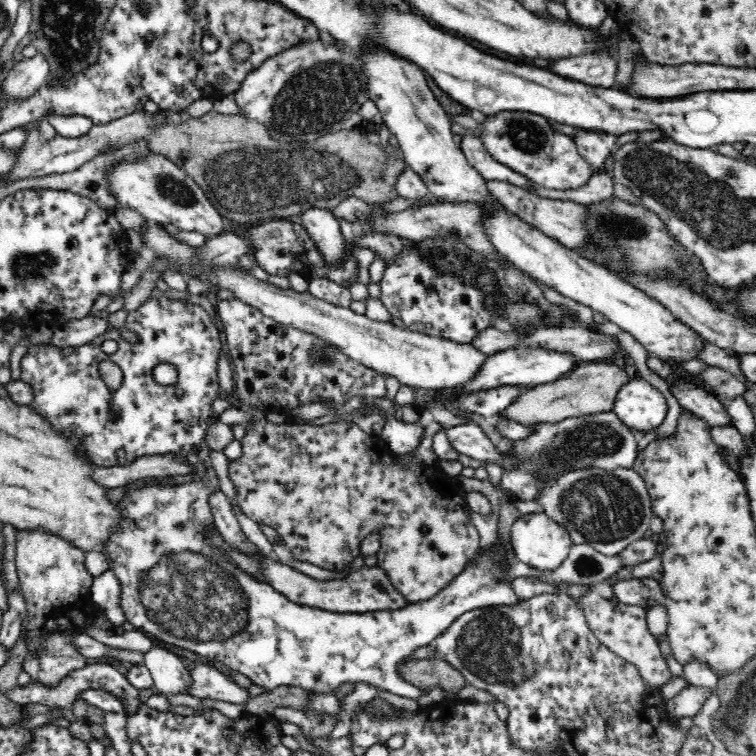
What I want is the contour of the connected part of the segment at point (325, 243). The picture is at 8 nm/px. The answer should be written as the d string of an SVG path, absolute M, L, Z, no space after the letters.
M310 206L301 212L297 218L309 235L318 243L327 260L342 258L342 242L344 237L340 232L340 223L332 209Z

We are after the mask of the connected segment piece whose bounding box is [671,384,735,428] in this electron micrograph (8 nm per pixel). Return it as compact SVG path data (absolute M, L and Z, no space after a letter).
M680 384L671 392L679 401L681 408L687 408L695 412L709 428L735 427L734 419L729 414L726 403L706 395L704 391L700 391L688 384Z

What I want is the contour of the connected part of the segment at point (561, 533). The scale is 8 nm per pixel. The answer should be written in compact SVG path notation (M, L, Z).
M541 510L518 516L510 526L510 538L511 550L520 562L546 573L558 568L565 561L573 545L569 532L560 524L550 520L550 517Z

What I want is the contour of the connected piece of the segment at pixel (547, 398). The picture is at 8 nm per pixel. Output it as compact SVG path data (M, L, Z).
M610 361L579 363L555 382L538 384L522 393L498 414L495 428L501 434L502 423L557 423L570 417L613 412L616 393L629 380L632 373L627 368L621 370Z

